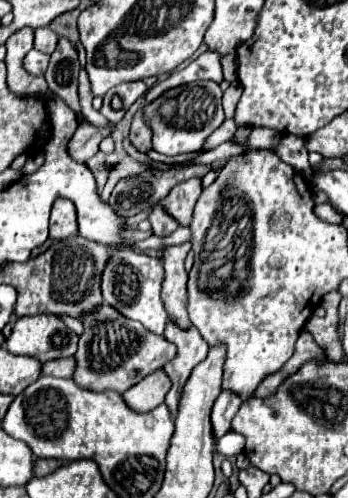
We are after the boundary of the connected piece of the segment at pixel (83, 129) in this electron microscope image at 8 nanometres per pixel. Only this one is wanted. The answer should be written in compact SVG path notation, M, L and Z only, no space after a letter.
M85 122L77 128L77 132L73 134L73 138L67 144L67 152L73 160L79 162L87 162L97 150L99 150L99 142L103 138L107 138L111 134L111 130L115 128L115 124L107 124L105 128L97 128L91 122Z

